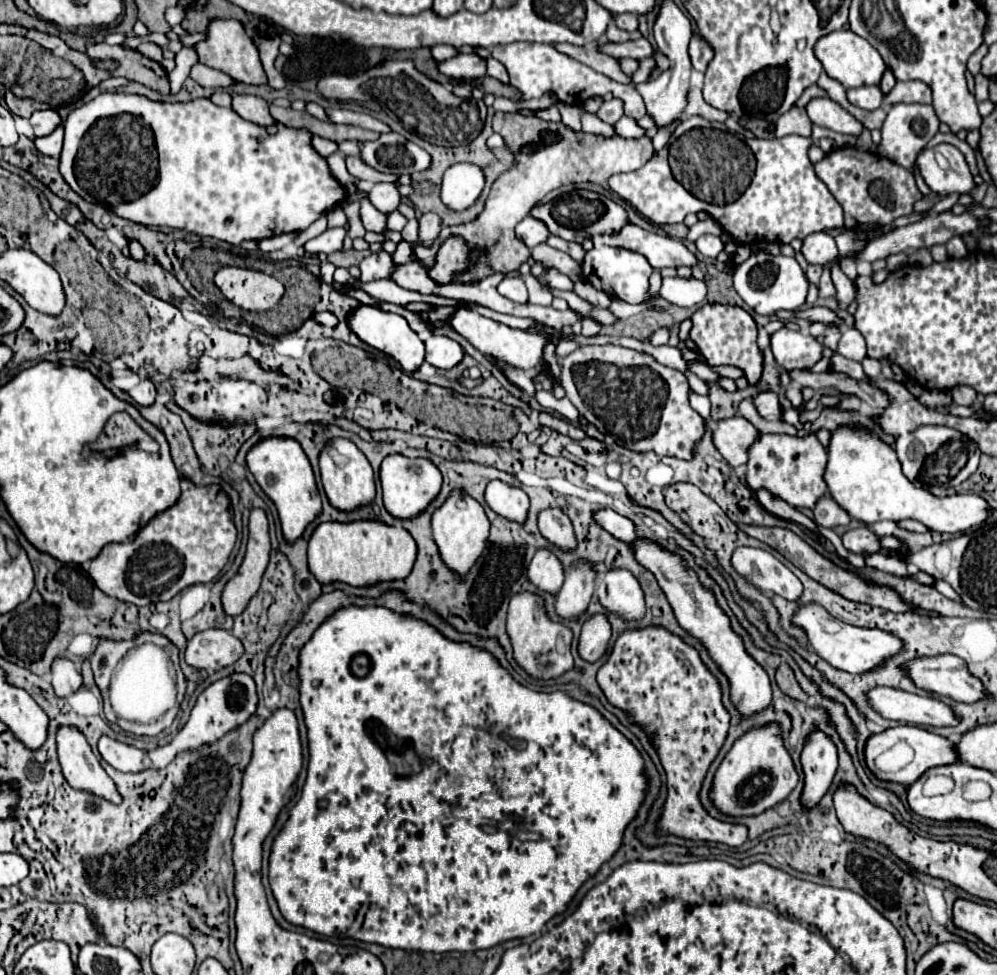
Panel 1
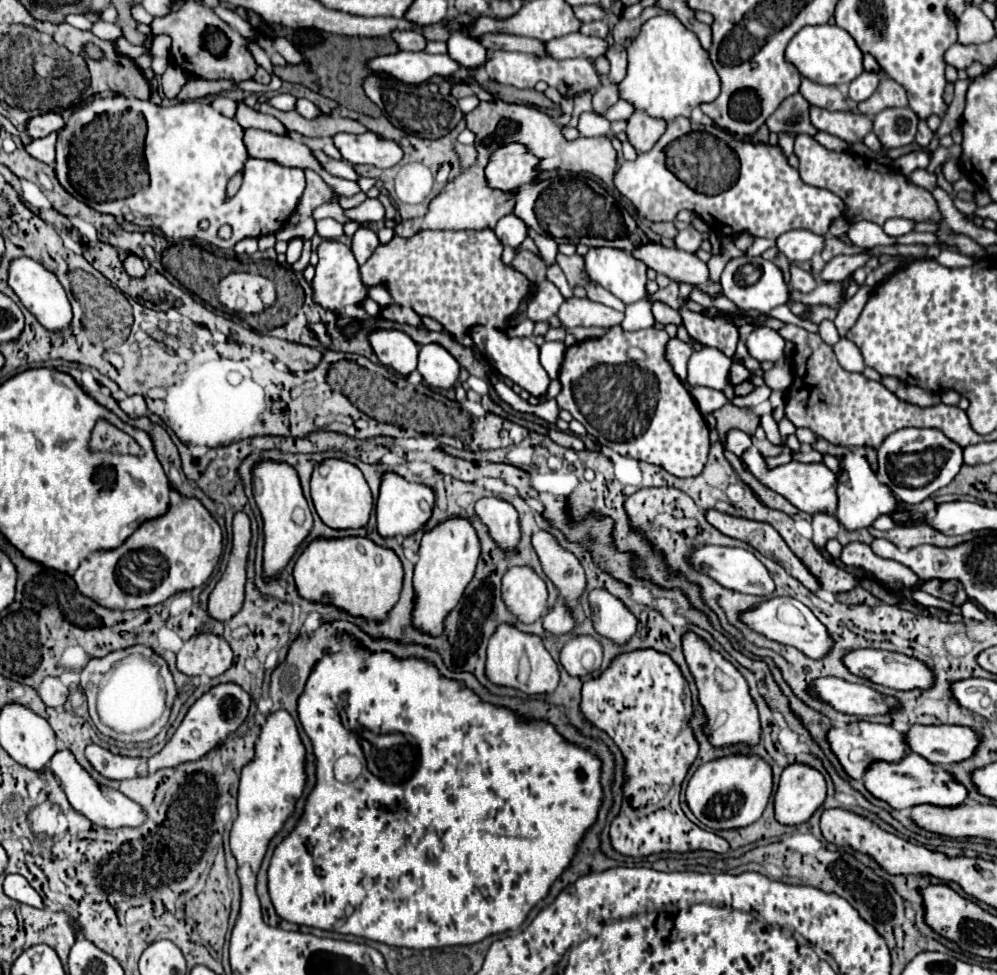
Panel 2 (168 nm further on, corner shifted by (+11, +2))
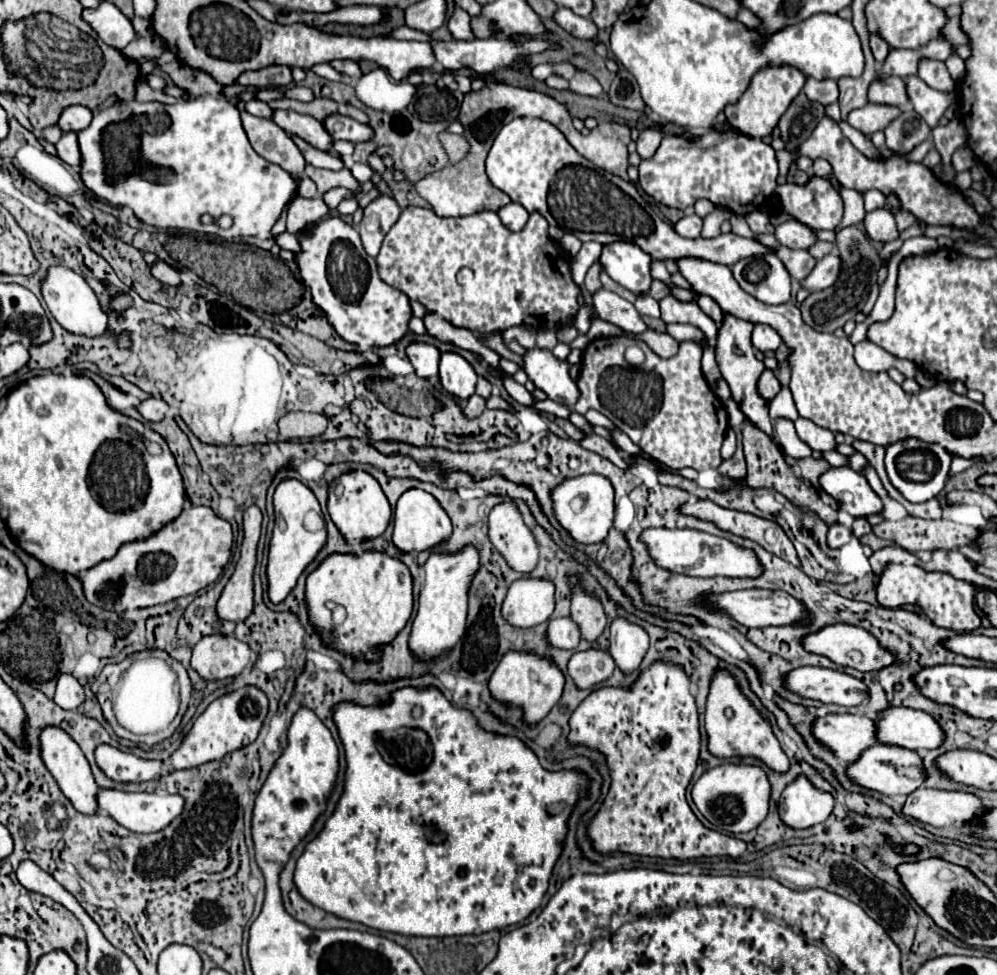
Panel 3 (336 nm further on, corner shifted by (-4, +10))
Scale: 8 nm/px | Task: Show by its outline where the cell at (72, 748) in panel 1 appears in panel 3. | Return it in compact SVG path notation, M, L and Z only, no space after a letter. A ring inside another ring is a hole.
M99 790L99 806L121 826L137 834L151 834L167 828L177 816L181 816L185 798L179 794L149 794L149 792L121 792L121 790Z

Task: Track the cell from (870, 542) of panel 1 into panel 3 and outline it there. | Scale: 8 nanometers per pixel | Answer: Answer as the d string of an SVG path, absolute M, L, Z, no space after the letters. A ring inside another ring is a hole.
M889 564L877 584L877 600L883 608L899 608L905 604L917 604L925 616L939 628L953 632L971 632L981 626L981 618L975 612L975 584L955 580L943 572L925 572L919 566Z

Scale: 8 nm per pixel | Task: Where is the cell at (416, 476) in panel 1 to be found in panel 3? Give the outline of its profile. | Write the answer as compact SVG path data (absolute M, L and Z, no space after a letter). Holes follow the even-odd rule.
M411 488L407 490L395 508L395 528L393 528L393 544L405 554L417 554L423 550L431 550L441 542L447 542L451 536L451 520L439 506L439 502L425 490Z

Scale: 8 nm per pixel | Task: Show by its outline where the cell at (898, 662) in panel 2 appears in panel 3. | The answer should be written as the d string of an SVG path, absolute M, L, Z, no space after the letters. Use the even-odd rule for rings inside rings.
M829 624L825 628L821 628L819 632L813 632L813 634L807 634L801 638L801 644L807 652L811 654L819 654L819 656L825 656L829 658L831 662L835 664L841 664L841 666L851 666L855 670L861 670L861 672L871 672L871 670L879 670L883 666L889 666L895 658L891 656L891 652L887 652L885 648L879 648L879 644L875 644L875 638L859 628L859 626L851 626L851 624Z

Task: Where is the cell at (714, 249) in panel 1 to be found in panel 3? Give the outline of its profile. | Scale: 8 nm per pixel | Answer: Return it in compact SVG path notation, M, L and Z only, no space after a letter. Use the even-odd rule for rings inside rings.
M697 214L683 216L677 224L673 224L673 230L683 238L699 238L701 228L703 228L703 220Z

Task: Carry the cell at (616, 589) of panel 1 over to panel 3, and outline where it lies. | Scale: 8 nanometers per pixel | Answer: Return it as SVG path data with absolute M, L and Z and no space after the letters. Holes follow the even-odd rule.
M617 618L611 624L609 640L611 640L609 654L615 660L615 666L623 674L631 674L633 670L637 670L649 648L647 632L641 626L635 626L623 618Z

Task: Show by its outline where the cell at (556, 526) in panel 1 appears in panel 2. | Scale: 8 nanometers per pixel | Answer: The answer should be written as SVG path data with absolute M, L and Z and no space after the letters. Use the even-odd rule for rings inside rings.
M548 530L534 532L532 546L542 562L546 576L558 588L560 598L564 598L566 604L574 610L576 602L586 586L584 568L582 568L580 560L570 550L562 548L560 542L554 538L554 534Z

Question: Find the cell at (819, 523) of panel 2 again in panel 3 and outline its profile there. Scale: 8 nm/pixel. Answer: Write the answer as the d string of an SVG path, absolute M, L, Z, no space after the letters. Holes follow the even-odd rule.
M841 524L829 526L829 532L827 532L827 544L829 544L829 548L841 548L851 538L853 538L853 534L845 526L841 526Z

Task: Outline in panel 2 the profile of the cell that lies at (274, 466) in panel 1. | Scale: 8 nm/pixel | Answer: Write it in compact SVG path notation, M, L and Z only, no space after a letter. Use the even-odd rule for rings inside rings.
M276 460L256 462L256 466L252 468L252 490L264 520L264 576L272 578L280 574L280 570L288 564L288 560L296 552L298 544L308 536L312 528L312 514L302 494L298 472L288 462L276 462ZM296 508L304 510L304 522L300 524L294 520Z

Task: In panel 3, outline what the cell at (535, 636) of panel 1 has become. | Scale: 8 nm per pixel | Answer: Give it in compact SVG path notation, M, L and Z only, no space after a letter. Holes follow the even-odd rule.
M507 652L507 656L503 656L499 668L493 672L489 680L489 690L497 702L503 702L505 706L517 706L523 712L525 724L537 726L549 714L549 710L559 702L563 684L565 676L551 660L531 656L525 652Z

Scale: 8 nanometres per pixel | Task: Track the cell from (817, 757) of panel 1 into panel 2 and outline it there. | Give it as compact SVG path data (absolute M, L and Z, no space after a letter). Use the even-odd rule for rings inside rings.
M788 764L780 776L774 812L780 824L802 824L826 798L824 776L808 764Z

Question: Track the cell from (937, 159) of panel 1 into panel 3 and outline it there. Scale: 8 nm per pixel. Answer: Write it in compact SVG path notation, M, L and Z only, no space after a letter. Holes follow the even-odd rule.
M905 76L905 88L913 110L933 128L943 112L953 104L951 92L939 92L929 88L919 76Z

